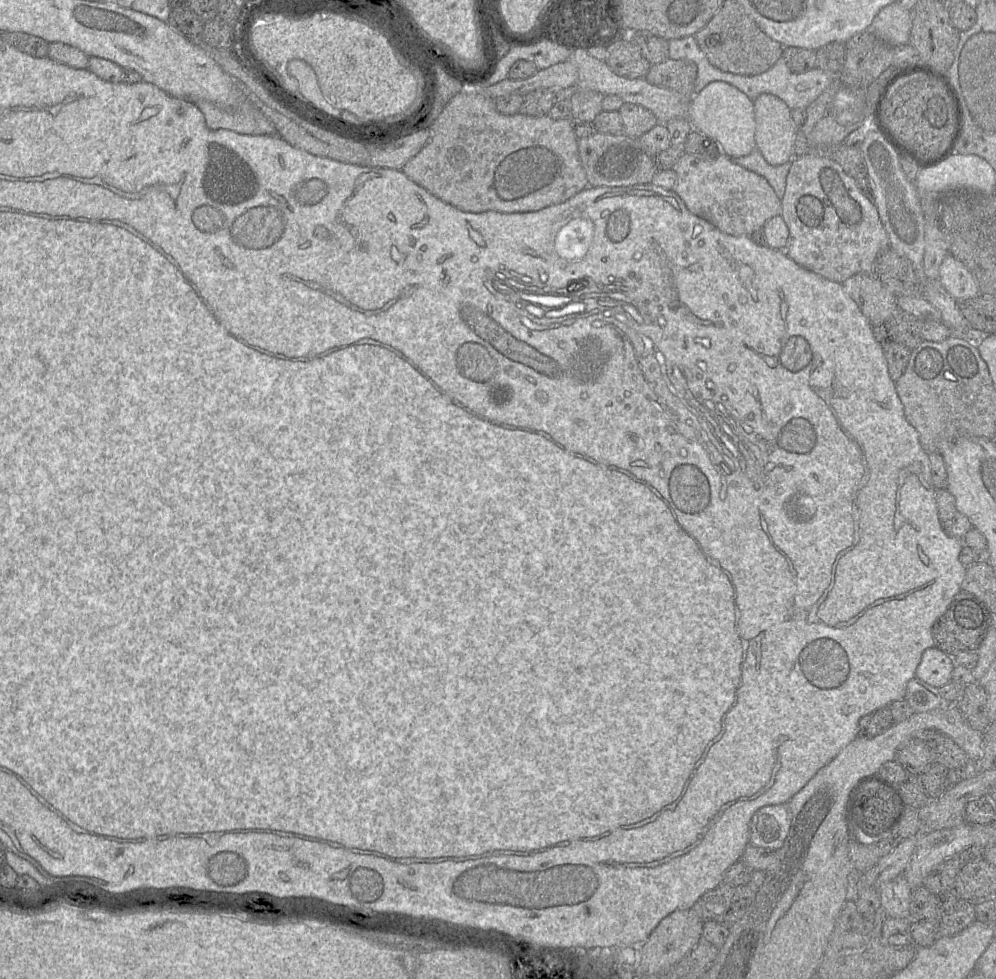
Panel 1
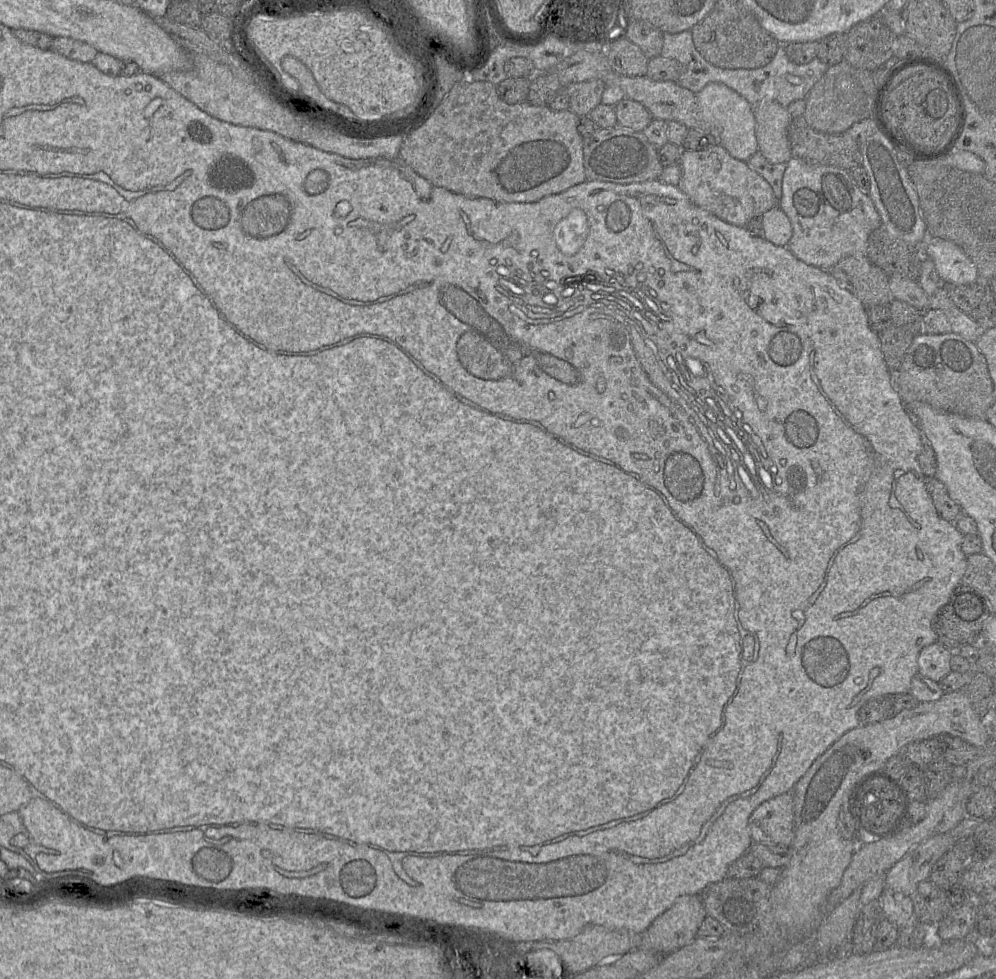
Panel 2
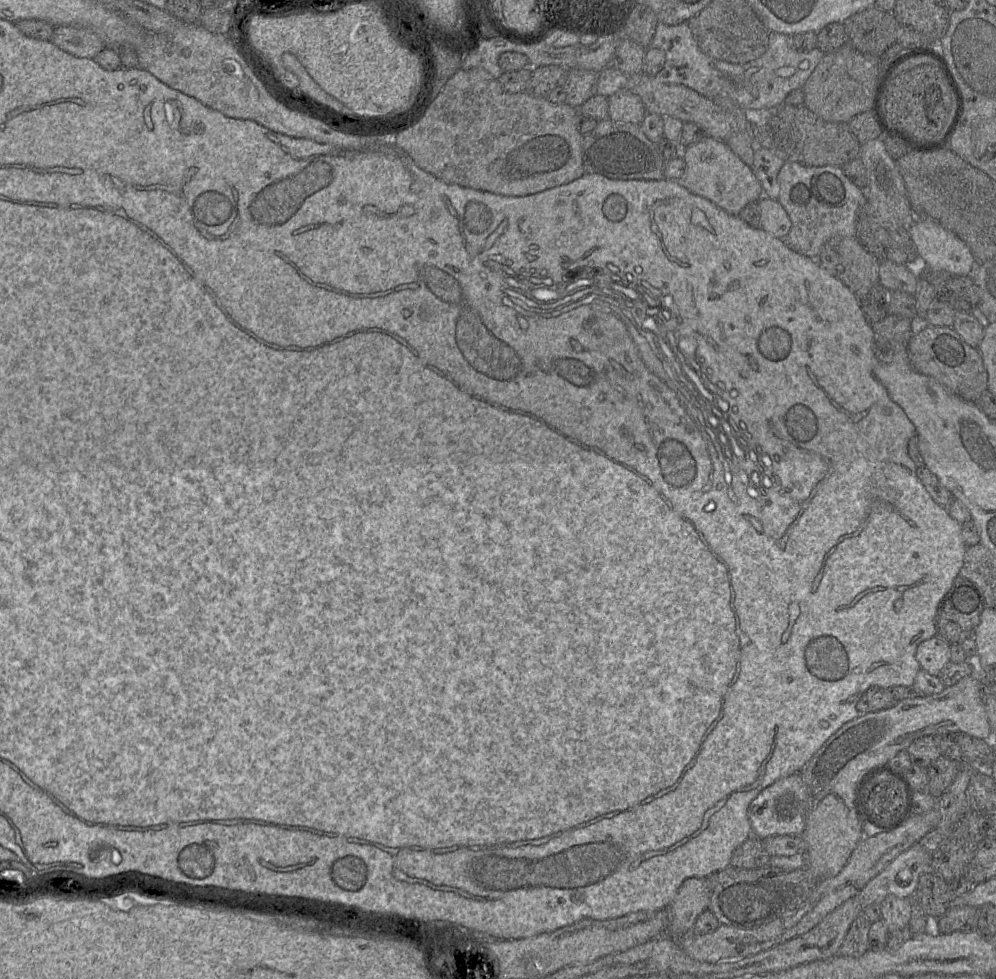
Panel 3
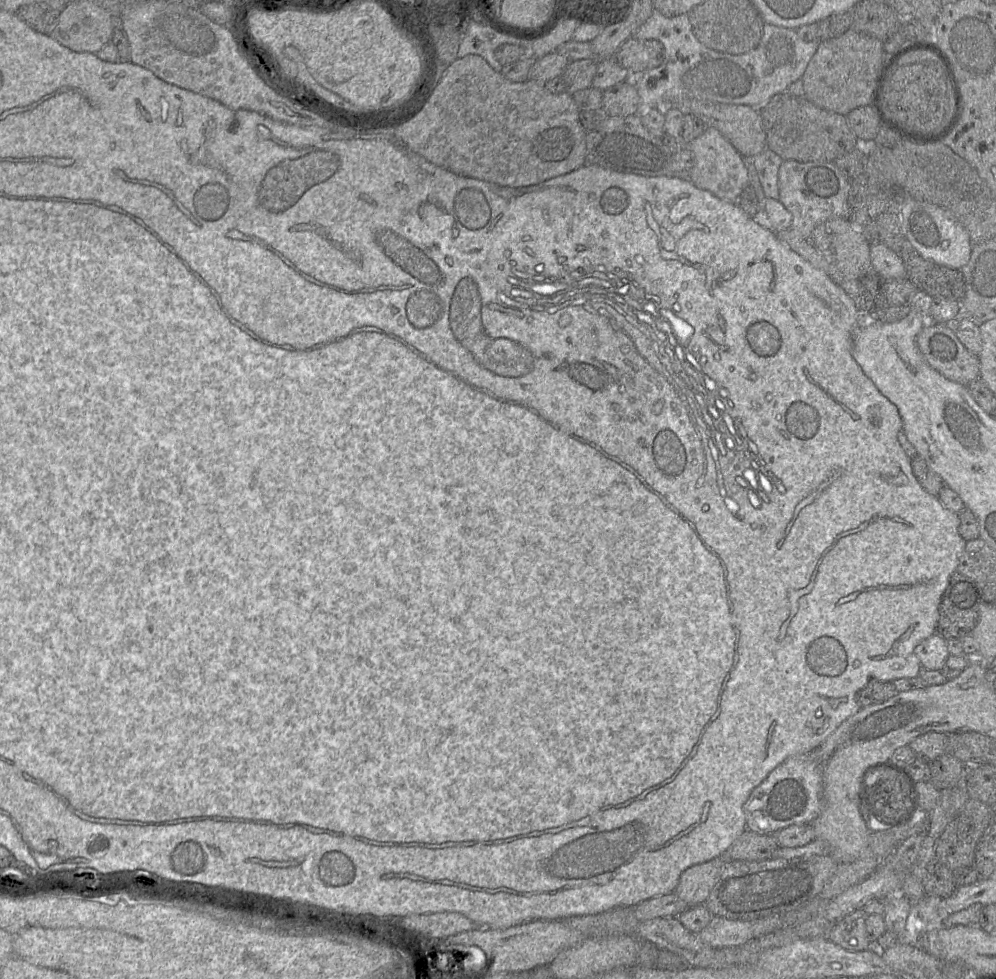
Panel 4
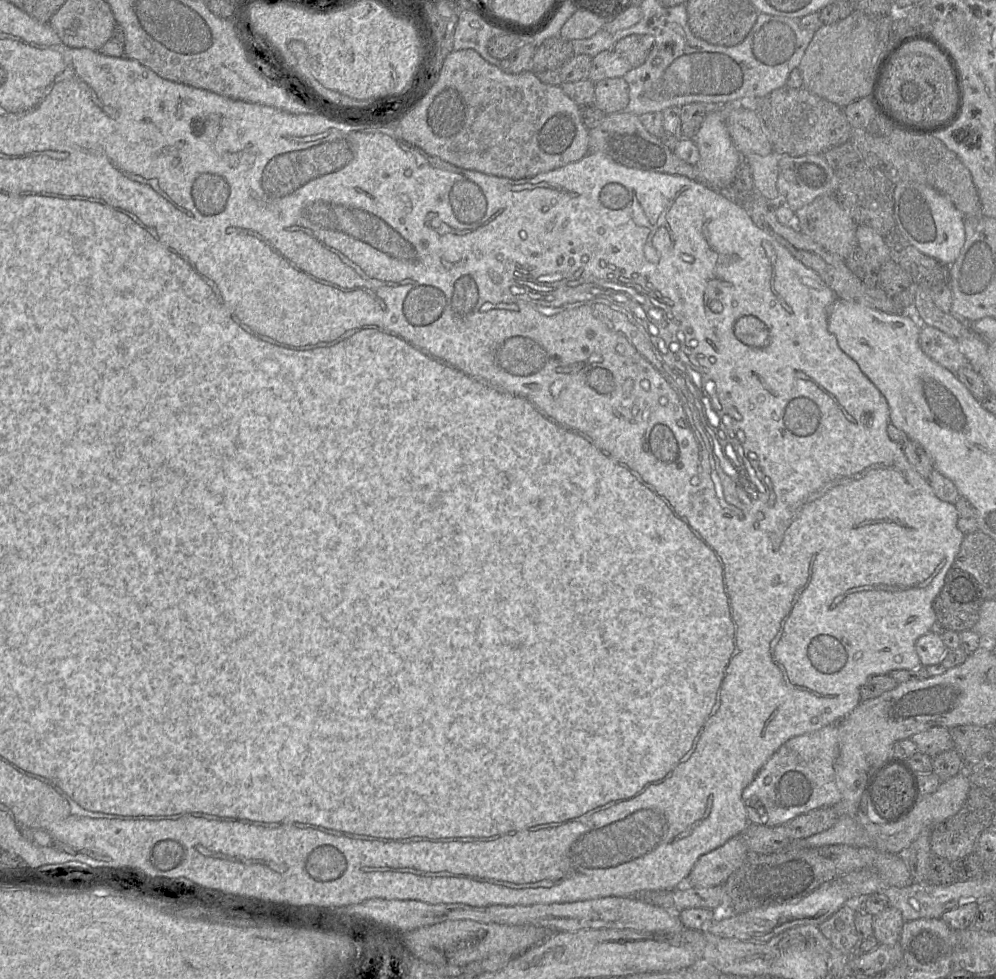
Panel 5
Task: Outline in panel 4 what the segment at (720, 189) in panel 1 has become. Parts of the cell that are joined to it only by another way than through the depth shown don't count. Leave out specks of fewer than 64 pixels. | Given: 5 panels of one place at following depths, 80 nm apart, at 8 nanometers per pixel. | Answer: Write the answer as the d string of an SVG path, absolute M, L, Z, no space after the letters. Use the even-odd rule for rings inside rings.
M706 127L703 134L686 146L694 156L694 166L687 175L675 175L688 178L696 187L709 191L716 197L731 203L736 203L738 196L749 185L748 170L744 163L744 157L733 145L714 127Z

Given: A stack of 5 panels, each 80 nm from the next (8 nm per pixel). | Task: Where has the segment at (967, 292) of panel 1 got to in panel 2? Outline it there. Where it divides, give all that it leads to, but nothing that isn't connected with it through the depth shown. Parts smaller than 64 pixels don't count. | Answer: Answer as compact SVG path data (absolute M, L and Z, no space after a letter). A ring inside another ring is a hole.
M927 239L922 246L924 257L934 263L942 284L967 285L978 280L974 263L954 243L947 240Z

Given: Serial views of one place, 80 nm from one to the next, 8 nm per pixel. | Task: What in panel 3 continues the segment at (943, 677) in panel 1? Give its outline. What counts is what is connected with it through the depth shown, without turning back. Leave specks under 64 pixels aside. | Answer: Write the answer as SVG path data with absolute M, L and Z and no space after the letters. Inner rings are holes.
M938 636L921 642L916 650L916 659L921 669L939 677L946 664L950 662L949 646Z

